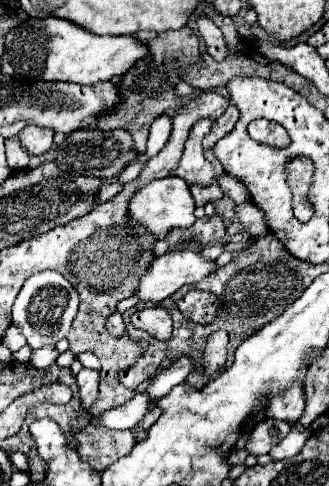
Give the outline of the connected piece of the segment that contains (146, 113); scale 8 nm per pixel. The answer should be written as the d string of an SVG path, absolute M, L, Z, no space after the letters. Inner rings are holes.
M181 28L181 30L169 30L169 32L161 32L155 40L147 42L149 46L149 58L139 60L133 70L129 70L129 74L125 74L121 78L121 82L117 84L121 90L121 106L111 112L109 116L103 116L93 128L99 130L115 130L115 128L125 128L131 136L133 136L133 146L139 154L143 154L147 150L147 136L149 136L149 128L151 122L163 114L169 112L177 106L177 96L175 94L163 94L163 90L171 90L177 82L179 82L179 74L183 68L187 68L189 64L195 62L195 32L191 28Z

